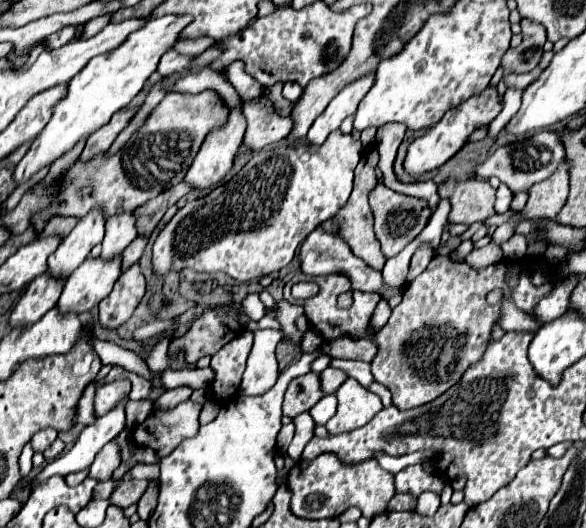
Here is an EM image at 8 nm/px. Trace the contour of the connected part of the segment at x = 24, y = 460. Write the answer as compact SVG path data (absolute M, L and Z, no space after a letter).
M28 442L19 457L19 467L20 467L20 473L22 477L25 477L29 474L29 472L32 470L32 457L34 455L33 448Z

